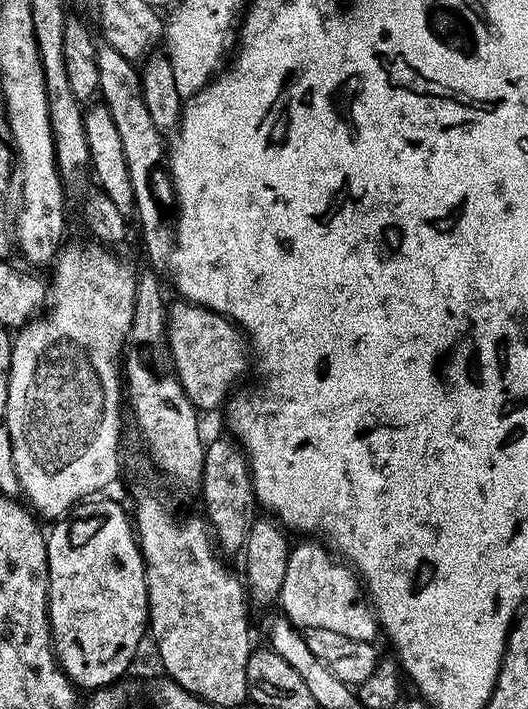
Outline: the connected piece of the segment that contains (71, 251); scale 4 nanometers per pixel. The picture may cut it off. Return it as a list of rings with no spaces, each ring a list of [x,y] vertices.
[[[88,242],[88,245],[83,248],[80,244],[68,244],[65,243],[61,247],[55,261],[54,267],[51,269],[52,280],[50,279],[50,291],[48,294],[48,299],[46,301],[46,311],[39,318],[33,318],[24,325],[23,328],[19,329],[15,333],[14,339],[12,341],[12,357],[10,358],[10,382],[8,383],[8,397],[6,398],[6,414],[2,417],[3,427],[7,428],[8,433],[10,434],[10,442],[12,443],[12,453],[14,454],[14,470],[18,470],[18,482],[20,483],[20,490],[23,496],[23,499],[27,501],[29,505],[41,517],[52,516],[51,518],[60,518],[65,514],[71,513],[72,509],[76,507],[77,504],[95,497],[97,494],[103,493],[100,492],[103,488],[108,488],[116,480],[116,475],[120,472],[120,400],[122,404],[122,368],[118,361],[122,356],[122,349],[125,347],[126,341],[128,339],[128,331],[132,325],[132,319],[134,318],[134,302],[136,301],[136,272],[134,268],[131,268],[128,264],[123,264],[118,257],[115,256],[115,251],[109,250],[105,245],[99,242]]]

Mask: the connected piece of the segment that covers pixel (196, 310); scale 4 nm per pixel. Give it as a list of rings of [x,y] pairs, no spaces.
[[[179,302],[168,309],[168,345],[182,390],[201,413],[223,409],[236,383],[250,372],[250,344],[240,327],[201,304]]]

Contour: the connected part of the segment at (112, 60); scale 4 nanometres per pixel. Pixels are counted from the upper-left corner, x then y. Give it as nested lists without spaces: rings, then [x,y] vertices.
[[[100,46],[96,49],[96,66],[98,70],[98,82],[100,83],[98,92],[103,103],[107,104],[110,110],[110,118],[114,118],[114,127],[118,130],[118,138],[122,138],[122,154],[126,156],[126,166],[130,170],[130,186],[134,190],[135,215],[140,215],[140,236],[144,239],[144,252],[148,255],[147,263],[153,269],[161,270],[169,267],[172,252],[176,249],[176,233],[171,219],[164,217],[164,212],[160,209],[160,204],[156,201],[156,196],[152,193],[152,171],[160,164],[160,159],[165,159],[166,144],[165,137],[160,129],[150,122],[150,110],[146,110],[146,102],[142,98],[142,86],[140,85],[140,74],[137,65],[131,60],[125,60],[122,54],[118,54],[113,48]]]

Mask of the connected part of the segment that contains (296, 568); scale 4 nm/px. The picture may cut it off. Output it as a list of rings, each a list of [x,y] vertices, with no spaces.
[[[308,543],[312,544],[300,544],[297,548],[295,545],[289,551],[286,578],[282,578],[278,599],[279,611],[299,630],[321,628],[346,638],[365,639],[364,624],[356,616],[371,617],[374,609],[357,573],[323,543]]]

